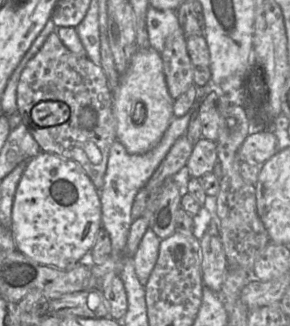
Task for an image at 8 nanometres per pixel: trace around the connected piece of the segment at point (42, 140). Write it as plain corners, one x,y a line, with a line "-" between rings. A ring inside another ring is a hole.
54,31
21,73
17,86
17,107
22,123
41,151
76,162
99,192
104,185
110,148
117,141
112,92
102,67
88,57
71,52
-
47,100
66,103
70,109
69,119
61,125
38,127
31,119
31,110
39,102

